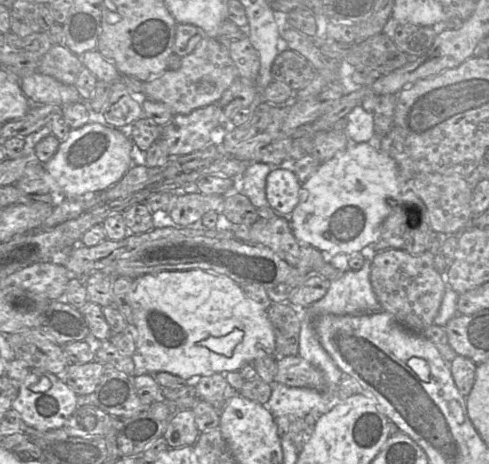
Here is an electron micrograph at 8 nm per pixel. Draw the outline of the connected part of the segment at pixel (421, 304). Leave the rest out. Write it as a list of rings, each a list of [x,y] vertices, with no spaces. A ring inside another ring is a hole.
[[[390,248],[375,254],[371,263],[370,281],[383,311],[392,314],[405,328],[415,332],[422,332],[433,324],[439,312],[447,286],[445,276],[445,274],[440,274],[435,269],[434,255],[430,251],[414,255],[401,249]]]

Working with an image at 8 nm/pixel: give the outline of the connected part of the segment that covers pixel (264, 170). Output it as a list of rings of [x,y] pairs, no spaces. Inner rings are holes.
[[[249,163],[241,177],[233,177],[233,190],[245,195],[257,209],[269,206],[266,197],[266,179],[273,168],[266,163]]]

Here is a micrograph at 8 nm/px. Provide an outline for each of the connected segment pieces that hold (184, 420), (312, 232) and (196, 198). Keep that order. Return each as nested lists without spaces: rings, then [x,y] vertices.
[[[182,410],[170,420],[162,437],[170,448],[180,448],[194,446],[199,434],[193,411]]]
[[[369,142],[356,143],[321,163],[310,178],[302,183],[301,201],[289,216],[292,232],[299,242],[318,249],[327,257],[361,252],[380,238],[383,221],[398,204],[407,187],[407,184],[400,181],[394,159]]]
[[[200,192],[178,194],[169,216],[179,226],[198,225],[206,212],[222,212],[224,198],[225,195],[204,195]]]

